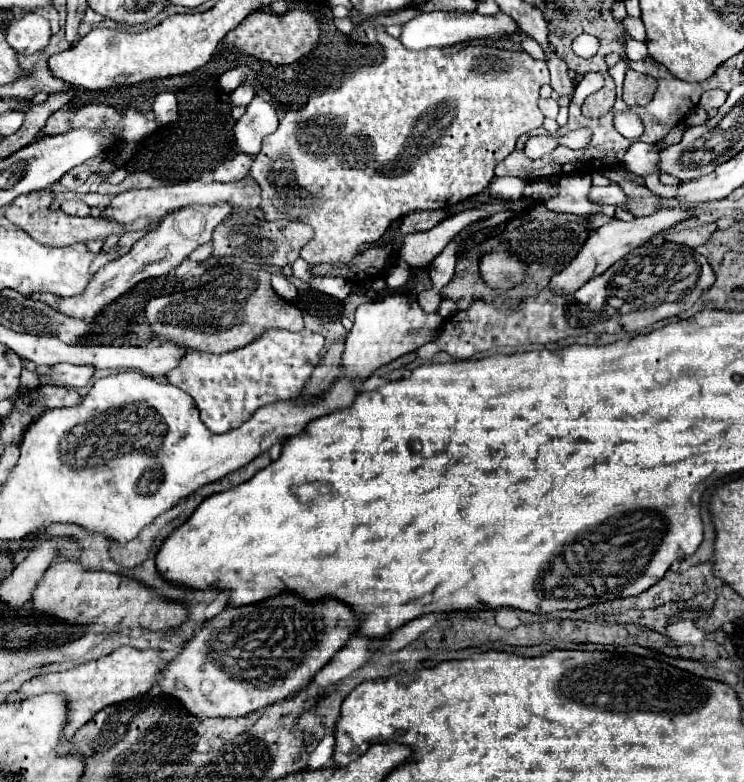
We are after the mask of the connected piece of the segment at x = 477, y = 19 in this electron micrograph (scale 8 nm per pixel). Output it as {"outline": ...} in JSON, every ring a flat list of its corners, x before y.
{"outline":[[432,11,432,13,422,13,408,23,402,25,402,35,400,41,406,49,410,51,422,51,428,47,446,47,446,45,456,45,464,43,468,39,504,39,508,33,516,29,516,23,506,15,498,13,494,17,486,17,480,13,468,13,468,11]]}

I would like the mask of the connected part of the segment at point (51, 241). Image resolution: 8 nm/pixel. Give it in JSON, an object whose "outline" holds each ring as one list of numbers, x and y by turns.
{"outline":[[50,189,20,195,12,201,12,205,6,207,6,219,10,223,14,223,16,227,20,227,22,231,26,231,32,239,36,239,38,243,48,245,48,247,64,247,64,245,70,245,70,243,86,243,90,239,106,239,110,235,122,235,126,231,122,227,122,223,114,223,114,219,106,219,106,217,70,217,62,211,52,211,50,209,52,197,54,195,50,193]]}

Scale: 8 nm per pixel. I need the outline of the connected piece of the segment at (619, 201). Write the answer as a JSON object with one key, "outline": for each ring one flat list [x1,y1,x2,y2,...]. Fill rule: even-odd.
{"outline":[[612,183,608,187,592,187,588,197,594,203,608,203,608,205,616,205,616,207,620,207,620,205,624,205,628,201,628,195,616,183]]}

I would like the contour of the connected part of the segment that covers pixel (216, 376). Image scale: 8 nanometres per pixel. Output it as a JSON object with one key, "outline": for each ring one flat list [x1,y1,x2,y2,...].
{"outline":[[270,329,262,333,260,339,230,353,186,353,178,367,166,373,166,379,196,401,200,419,212,433,226,433,250,419,262,405,278,399,296,399,320,363,322,349,324,337,320,333,308,329,298,333]]}

